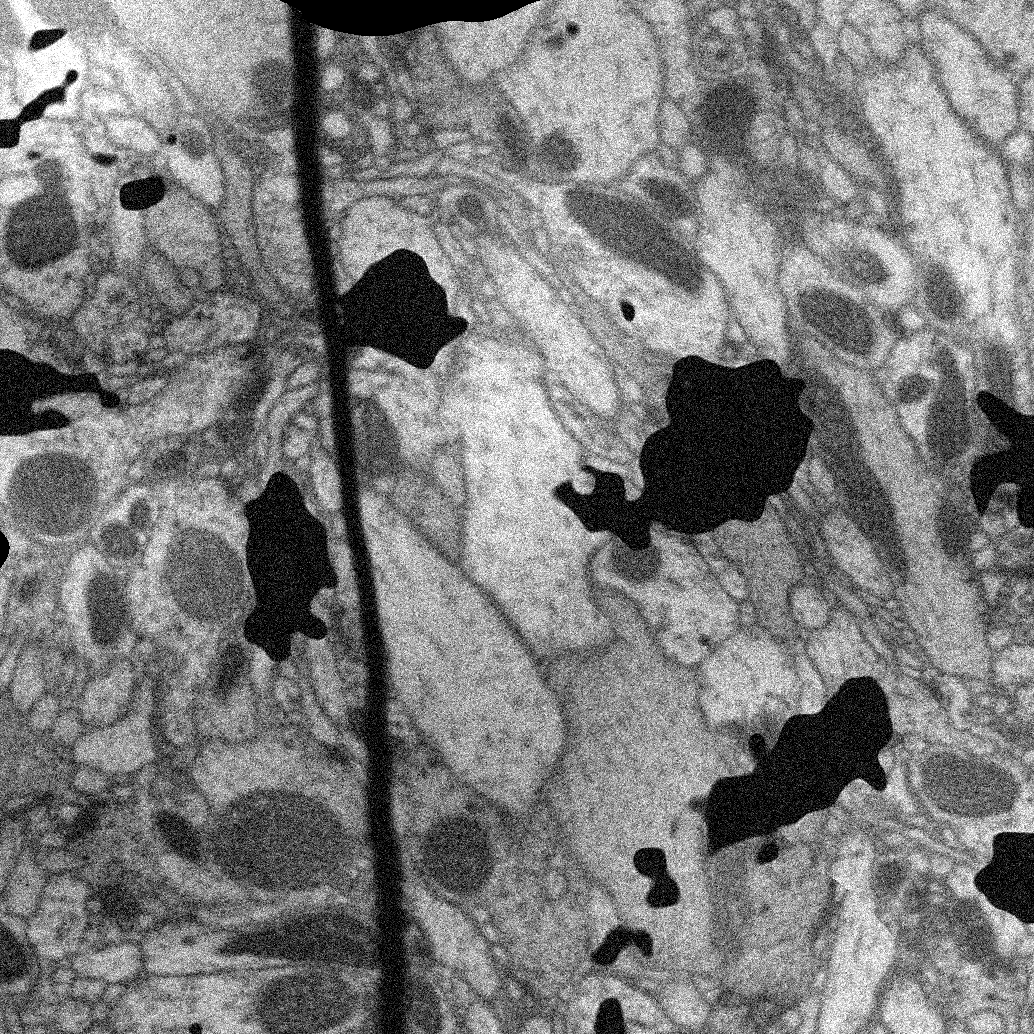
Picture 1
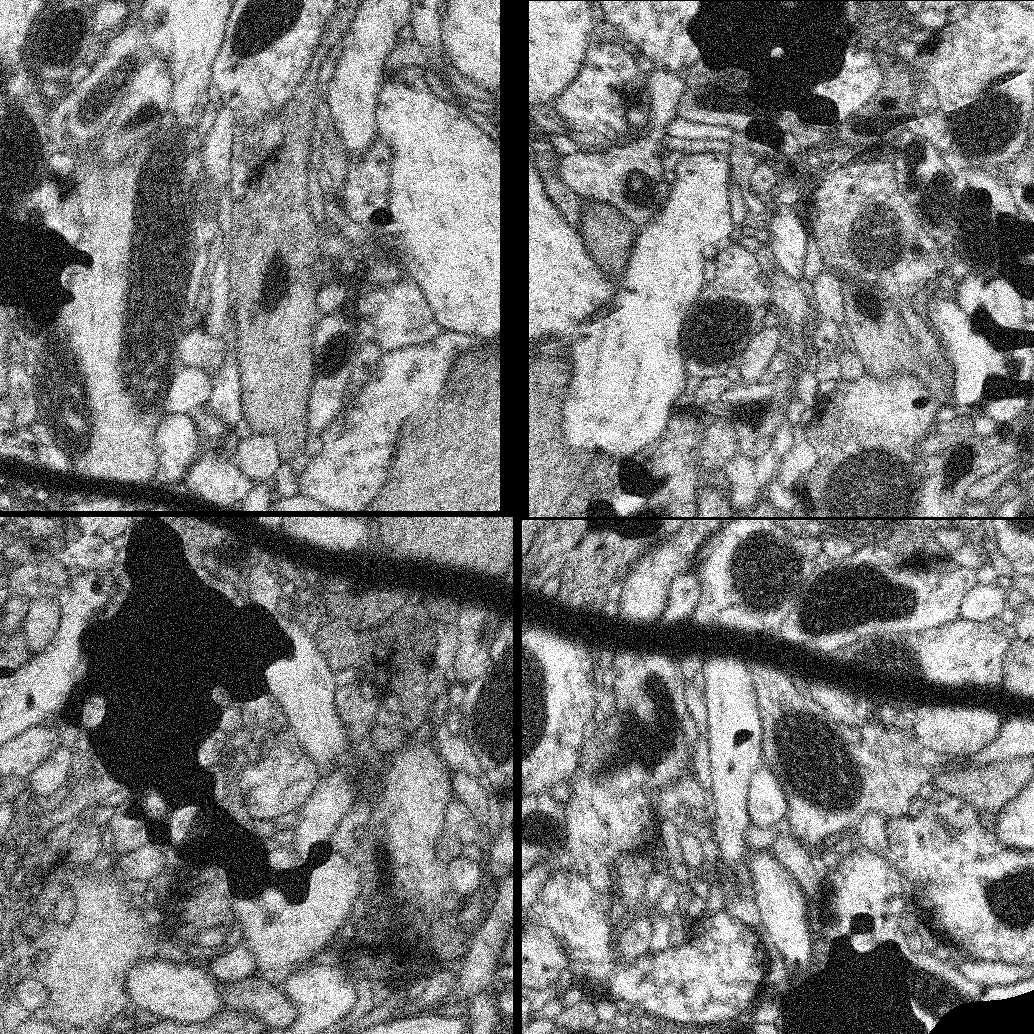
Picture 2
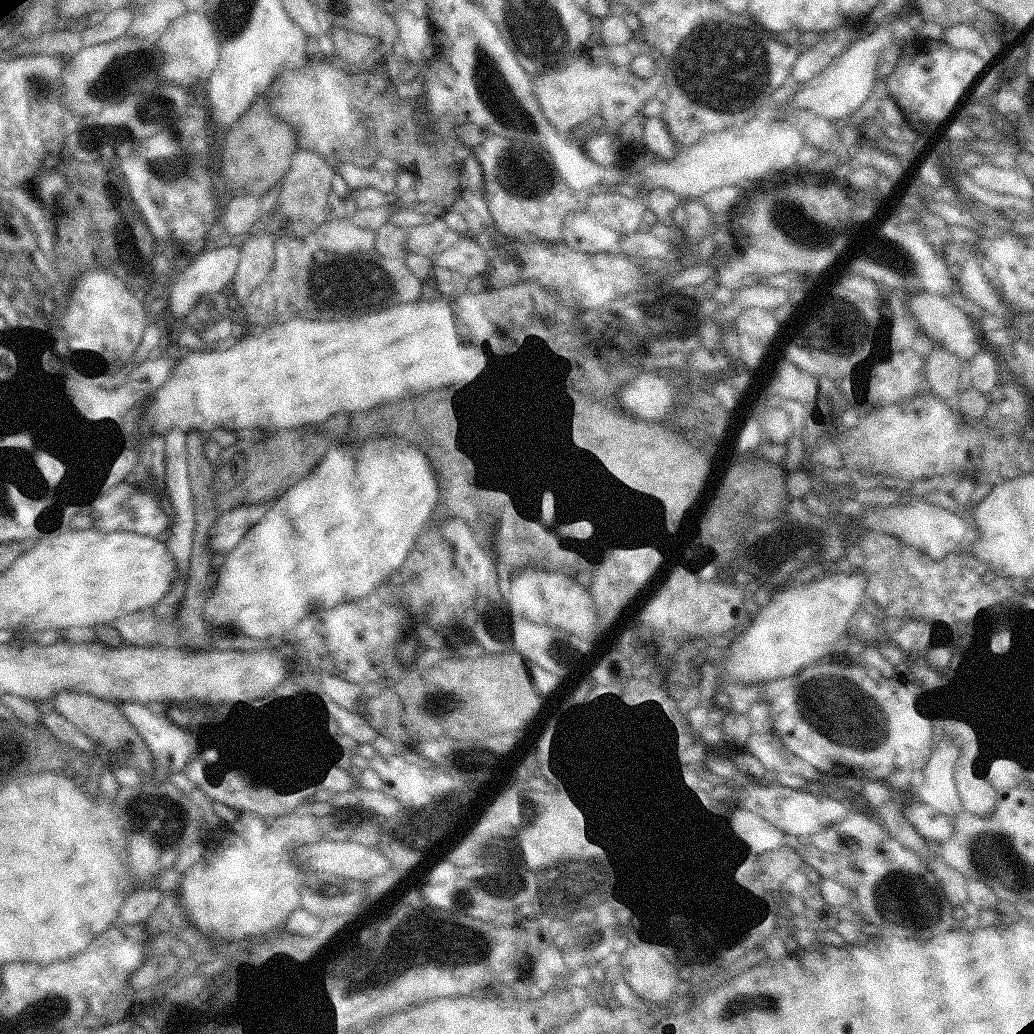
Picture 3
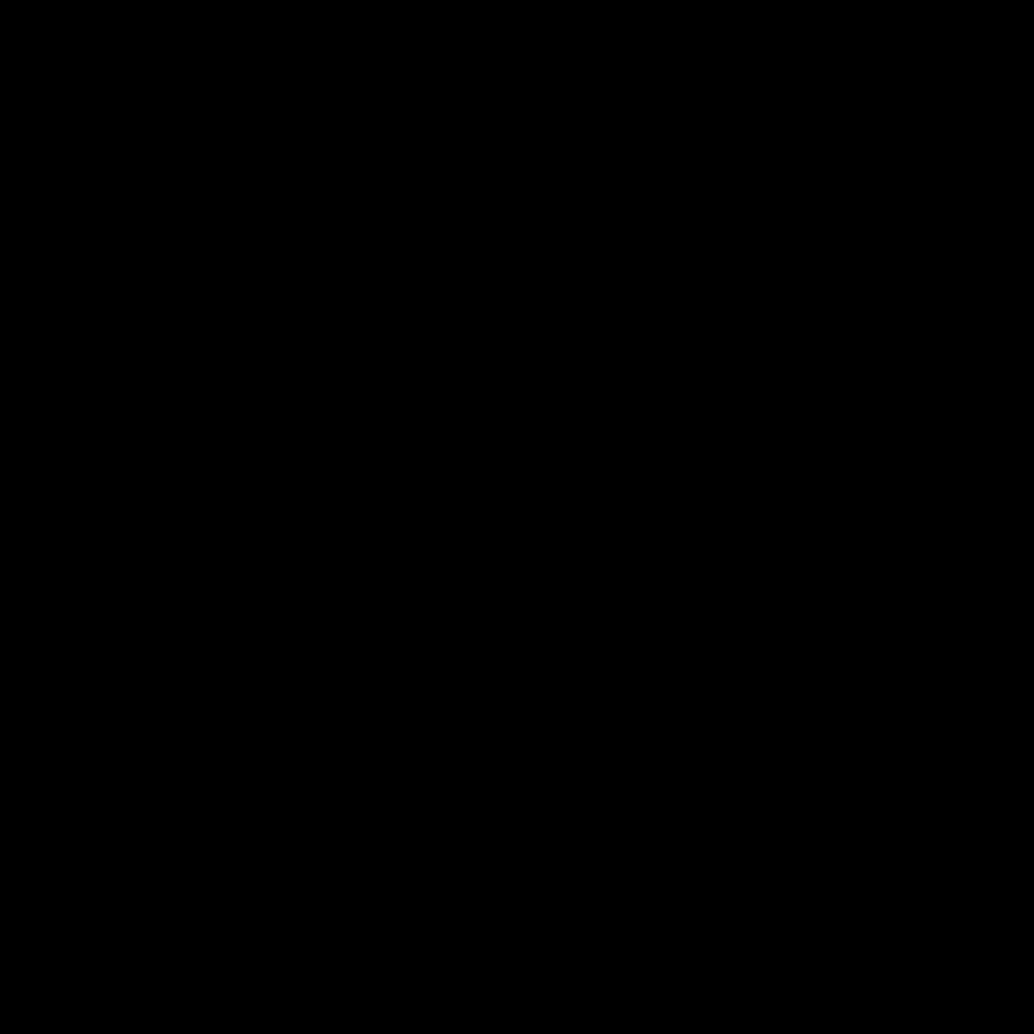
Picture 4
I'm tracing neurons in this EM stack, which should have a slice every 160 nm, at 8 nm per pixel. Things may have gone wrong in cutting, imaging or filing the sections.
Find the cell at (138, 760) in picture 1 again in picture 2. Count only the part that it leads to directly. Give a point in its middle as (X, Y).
(987, 367)

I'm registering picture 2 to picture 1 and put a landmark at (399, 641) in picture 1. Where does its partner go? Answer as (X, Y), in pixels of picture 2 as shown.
(672, 340)

